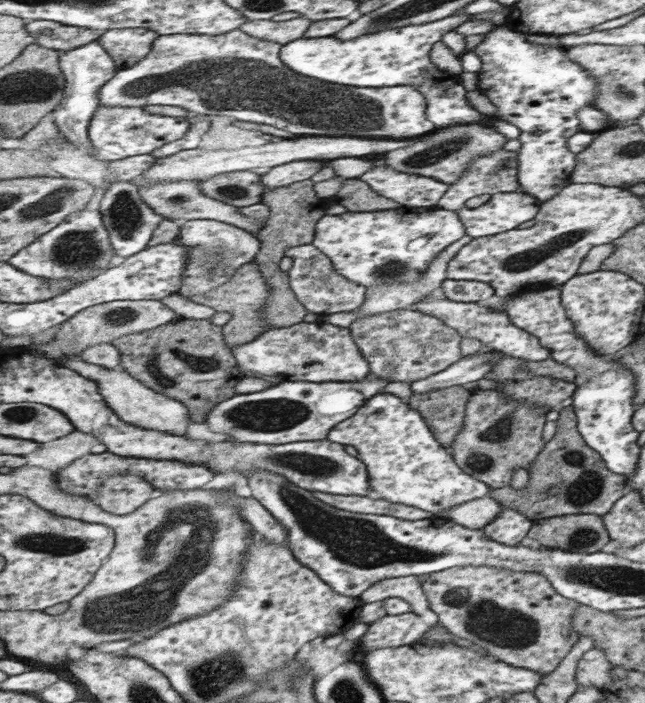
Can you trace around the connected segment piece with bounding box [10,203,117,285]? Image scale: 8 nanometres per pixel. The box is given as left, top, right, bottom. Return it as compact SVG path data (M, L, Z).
M91 203L86 210L74 212L56 229L38 238L32 246L26 246L20 254L11 258L10 263L34 277L58 282L70 279L76 285L82 285L96 279L98 270L109 268L116 254L105 216L100 208Z

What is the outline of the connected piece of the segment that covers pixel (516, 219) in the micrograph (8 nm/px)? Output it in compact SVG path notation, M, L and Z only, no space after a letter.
M501 192L491 195L486 204L478 208L457 210L471 238L500 234L516 229L522 222L535 218L540 202L529 194Z

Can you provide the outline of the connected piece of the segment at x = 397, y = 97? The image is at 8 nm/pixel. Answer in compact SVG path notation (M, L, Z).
M242 29L235 30L233 33L210 36L210 34L166 34L154 43L153 52L137 66L120 69L114 79L110 80L105 88L102 89L101 106L182 106L195 115L231 116L238 120L257 122L260 124L271 124L278 128L287 130L296 136L360 136L360 138L414 138L422 136L426 132L434 130L434 124L428 122L426 118L426 98L422 92L418 92L412 86L386 86L382 90L369 89L366 87L346 86L336 83L324 82L312 77L304 76L286 67L280 58L280 43L272 42L262 38L256 38Z

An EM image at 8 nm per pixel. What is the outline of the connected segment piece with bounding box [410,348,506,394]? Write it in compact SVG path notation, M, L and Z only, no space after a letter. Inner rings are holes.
M484 348L478 354L463 356L456 361L456 364L448 366L438 374L432 374L428 378L412 382L410 385L411 392L424 394L424 392L476 382L490 372L496 363L496 359L500 359L502 355L506 354L498 352L498 350Z

